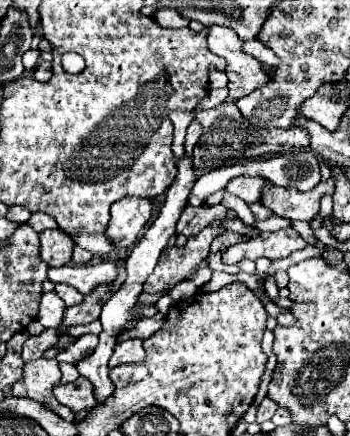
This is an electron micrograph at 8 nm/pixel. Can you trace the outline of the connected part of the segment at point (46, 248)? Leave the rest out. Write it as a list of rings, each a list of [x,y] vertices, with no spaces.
[[[62,230],[40,232],[40,258],[48,266],[64,266],[72,258],[74,242]]]

